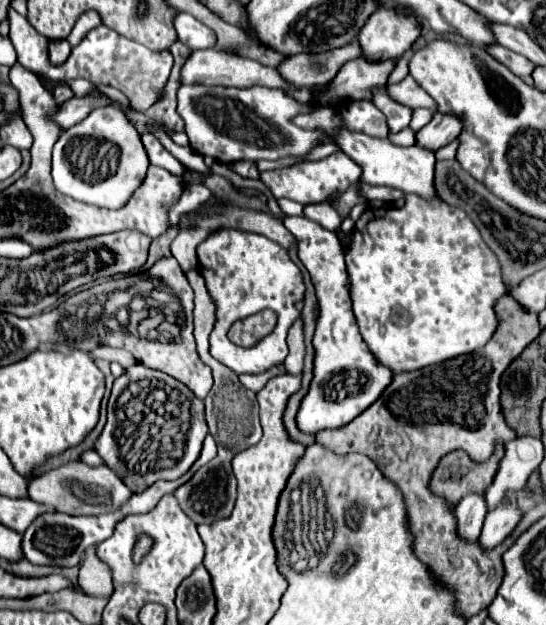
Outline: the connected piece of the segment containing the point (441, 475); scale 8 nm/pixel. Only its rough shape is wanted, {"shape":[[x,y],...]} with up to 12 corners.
{"shape":[[463,450],[441,458],[431,488],[455,506],[485,492],[503,458],[473,462]]}

